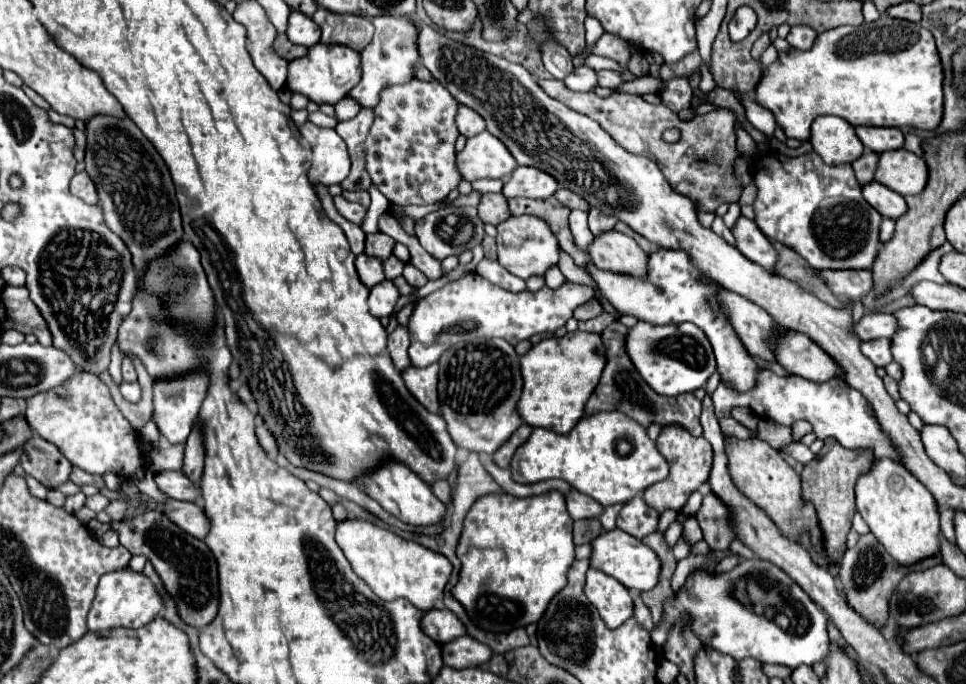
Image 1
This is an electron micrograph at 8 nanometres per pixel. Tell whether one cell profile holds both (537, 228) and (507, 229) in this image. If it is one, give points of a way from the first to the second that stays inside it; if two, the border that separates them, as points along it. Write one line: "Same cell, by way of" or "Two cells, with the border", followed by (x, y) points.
Same cell, by way of (521, 232)

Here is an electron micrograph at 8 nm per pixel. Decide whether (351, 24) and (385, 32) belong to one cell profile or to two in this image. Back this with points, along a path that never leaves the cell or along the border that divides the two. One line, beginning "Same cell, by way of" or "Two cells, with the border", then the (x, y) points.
Two cells, with the border (361, 52), (368, 46), (368, 43), (370, 43), (373, 34), (375, 33), (375, 27), (374, 24), (371, 22), (371, 18)

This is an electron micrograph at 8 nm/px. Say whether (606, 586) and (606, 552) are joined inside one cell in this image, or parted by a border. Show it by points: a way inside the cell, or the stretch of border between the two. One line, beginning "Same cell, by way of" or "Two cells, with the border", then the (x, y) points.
Two cells, with the border (589, 568), (594, 568), (602, 573), (606, 573), (610, 577), (614, 577), (616, 581), (622, 583), (630, 591)

